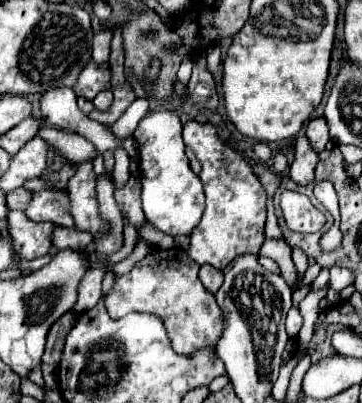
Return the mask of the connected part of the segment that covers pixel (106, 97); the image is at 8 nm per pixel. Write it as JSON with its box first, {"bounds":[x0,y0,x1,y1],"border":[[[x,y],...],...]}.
{"bounds":[93,90,113,111],"border":[[[103,90],[103,92],[99,92],[99,94],[95,96],[95,100],[93,100],[94,106],[101,111],[108,110],[111,106],[111,102],[113,102],[113,94],[111,94],[109,90]]]}

